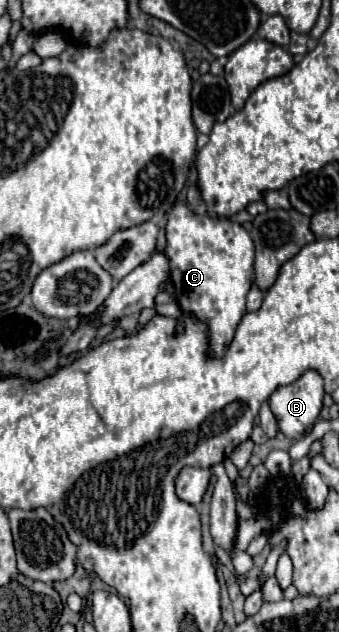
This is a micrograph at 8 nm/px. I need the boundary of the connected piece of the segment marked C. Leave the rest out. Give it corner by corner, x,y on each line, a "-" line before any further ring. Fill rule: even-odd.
177,204
167,220
165,252
171,260
171,282
179,308
207,322
209,344
221,356
245,314
245,298
255,278
251,236
237,222
215,220
203,208
195,214
187,204

